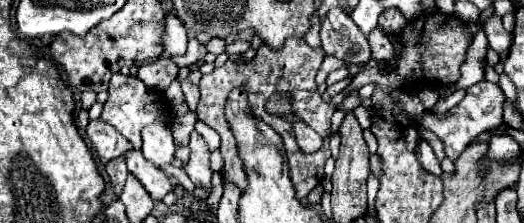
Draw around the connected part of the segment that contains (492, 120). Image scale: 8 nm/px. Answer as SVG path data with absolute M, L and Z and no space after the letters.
M481 81L467 89L465 99L453 107L449 117L439 121L433 113L429 113L425 119L421 119L421 123L423 123L423 127L431 129L443 141L445 153L449 155L449 159L455 161L455 157L459 157L459 153L463 153L463 149L471 143L471 139L475 139L477 135L491 131L493 127L499 127L503 123L503 103L505 103L505 95L503 95L501 87L495 83L489 83L489 81Z

